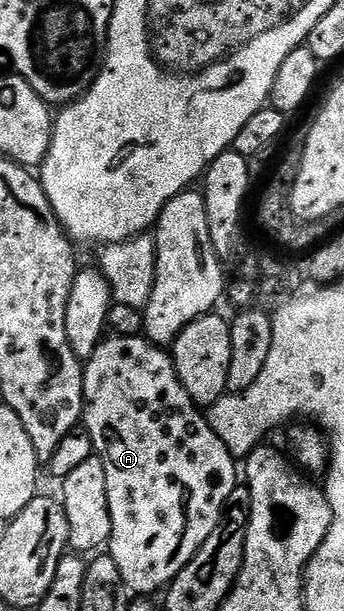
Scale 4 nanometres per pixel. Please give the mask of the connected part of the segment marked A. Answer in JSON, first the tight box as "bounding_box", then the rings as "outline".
{"bounding_box":[83,335,239,594],"outline":[[[144,335],[137,336],[113,336],[102,339],[97,349],[91,354],[91,358],[83,364],[83,394],[85,395],[85,407],[83,409],[83,428],[93,444],[95,455],[103,462],[103,474],[105,475],[105,493],[107,494],[107,506],[111,514],[111,534],[107,545],[107,554],[115,562],[115,566],[121,575],[121,584],[129,587],[133,594],[149,594],[164,589],[174,578],[191,562],[194,554],[201,549],[203,542],[218,524],[221,523],[221,514],[225,511],[233,495],[233,489],[239,484],[238,461],[227,450],[225,443],[213,433],[208,419],[199,413],[198,405],[187,394],[187,390],[181,384],[177,376],[177,369],[173,367],[173,357],[164,347],[152,344]]]}

